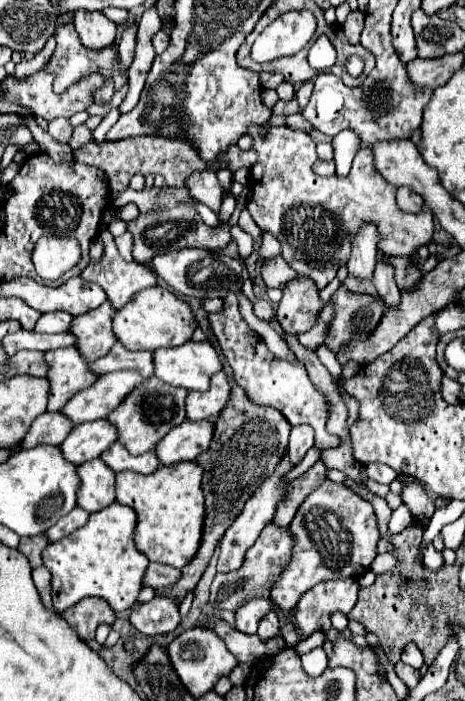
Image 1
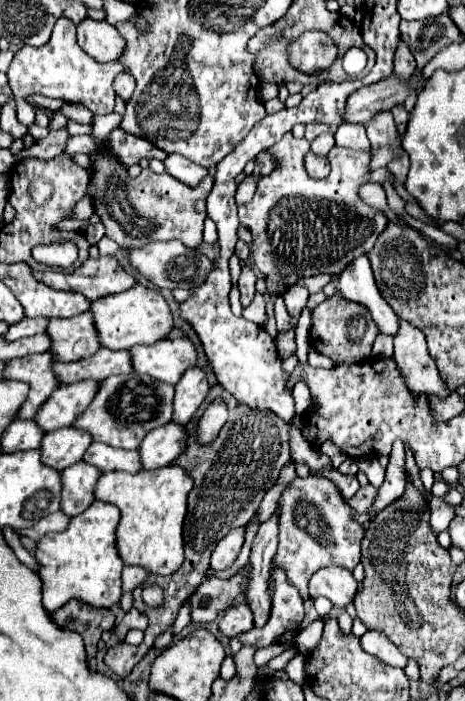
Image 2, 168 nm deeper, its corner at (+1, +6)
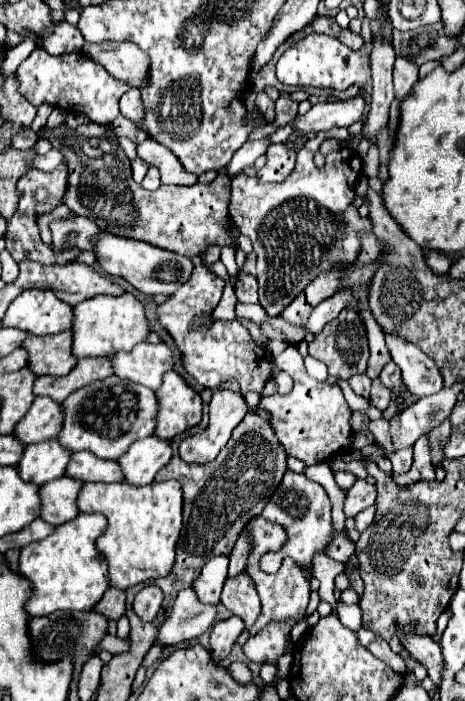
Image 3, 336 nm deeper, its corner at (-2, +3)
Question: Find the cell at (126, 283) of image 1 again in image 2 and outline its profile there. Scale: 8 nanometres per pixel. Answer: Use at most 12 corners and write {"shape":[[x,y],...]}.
{"shape":[[113,255],[87,259],[69,275],[35,273],[55,289],[91,301],[127,291],[137,279]]}

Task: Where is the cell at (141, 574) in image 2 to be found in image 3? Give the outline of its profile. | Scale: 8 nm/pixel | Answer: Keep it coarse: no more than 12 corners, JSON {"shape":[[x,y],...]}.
{"shape":[[108,588],[94,612],[118,622],[126,614],[126,592]]}

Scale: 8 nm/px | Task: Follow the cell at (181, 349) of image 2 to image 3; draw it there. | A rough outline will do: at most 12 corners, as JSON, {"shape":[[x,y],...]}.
{"shape":[[136,344],[110,358],[122,380],[160,388],[172,370],[166,344]]}

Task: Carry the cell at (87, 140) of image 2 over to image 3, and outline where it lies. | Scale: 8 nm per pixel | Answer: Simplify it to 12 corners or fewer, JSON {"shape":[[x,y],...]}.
{"shape":[[58,150],[34,158],[30,168],[52,172],[60,162]]}

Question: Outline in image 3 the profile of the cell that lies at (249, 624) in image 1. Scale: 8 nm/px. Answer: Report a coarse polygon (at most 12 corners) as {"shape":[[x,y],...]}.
{"shape":[[236,616],[210,630],[210,656],[216,664],[230,654],[244,626]]}

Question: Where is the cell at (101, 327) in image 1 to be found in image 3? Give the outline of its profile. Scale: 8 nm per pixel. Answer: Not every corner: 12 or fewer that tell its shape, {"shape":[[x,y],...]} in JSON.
{"shape":[[72,332],[26,336],[28,368],[36,376],[66,376]]}

